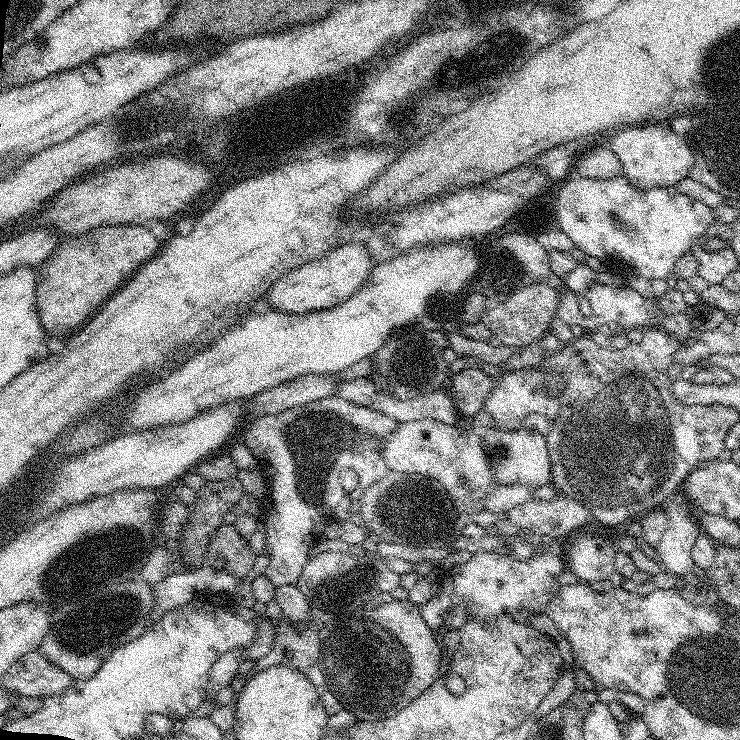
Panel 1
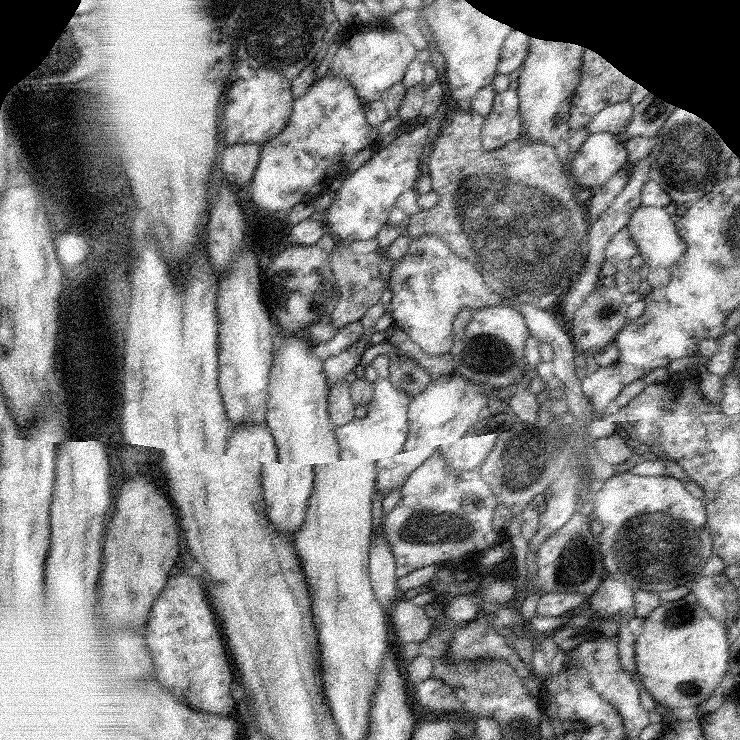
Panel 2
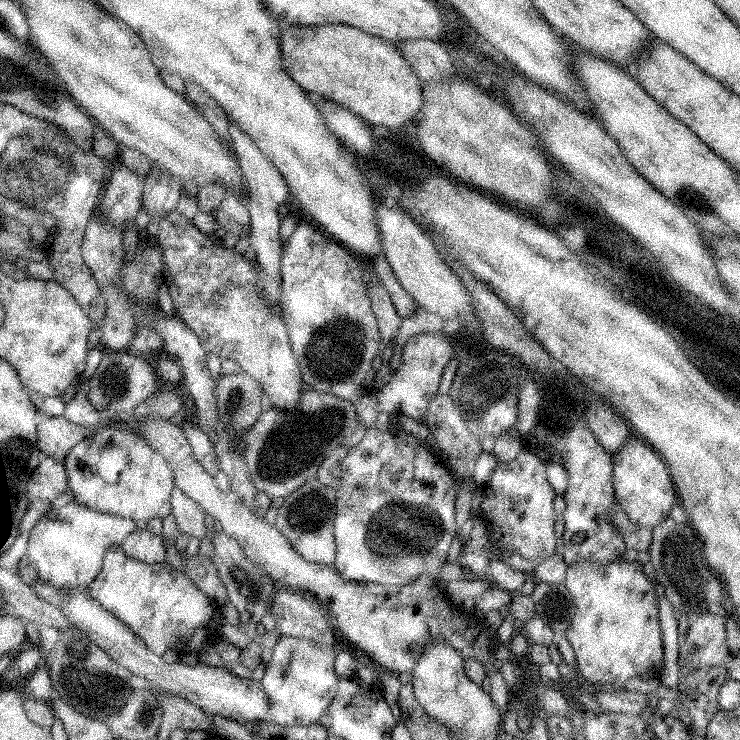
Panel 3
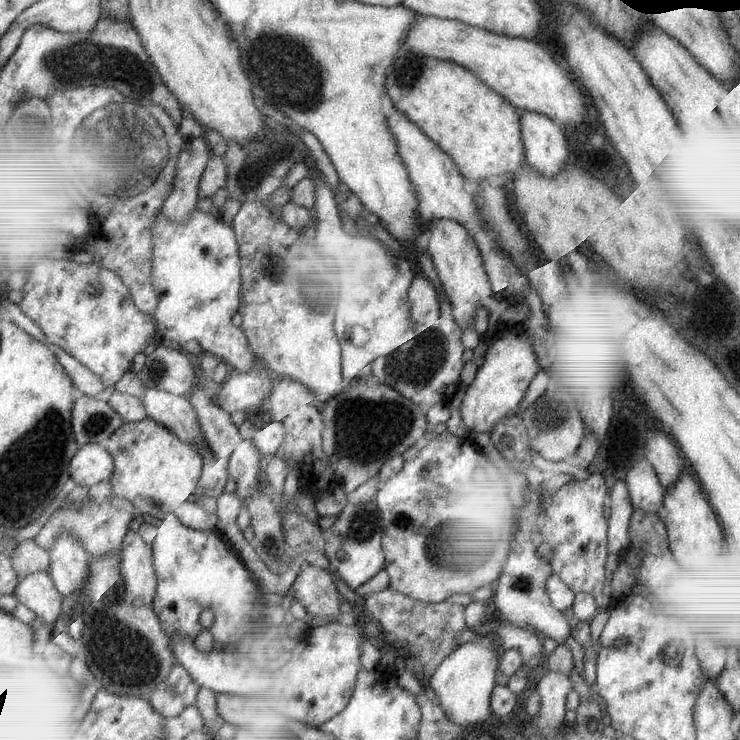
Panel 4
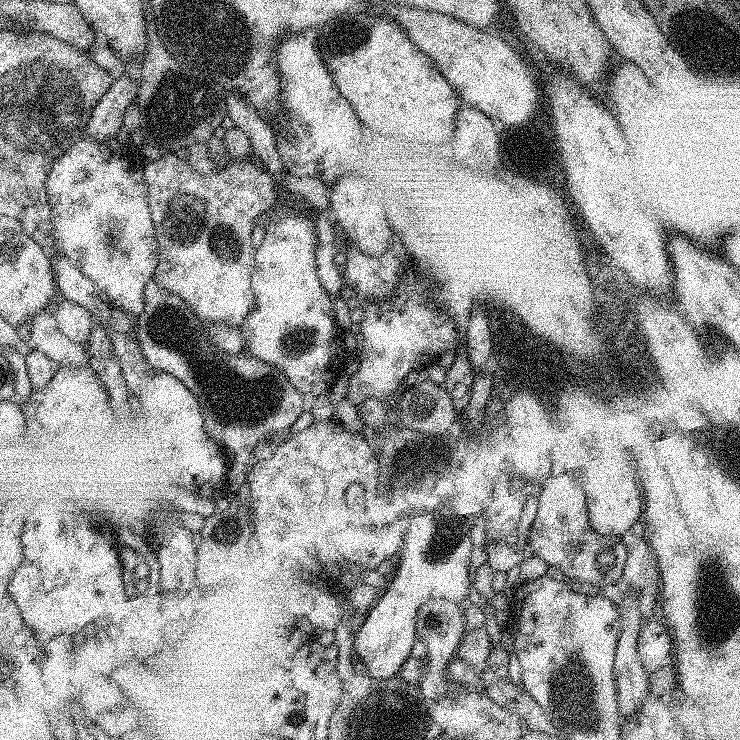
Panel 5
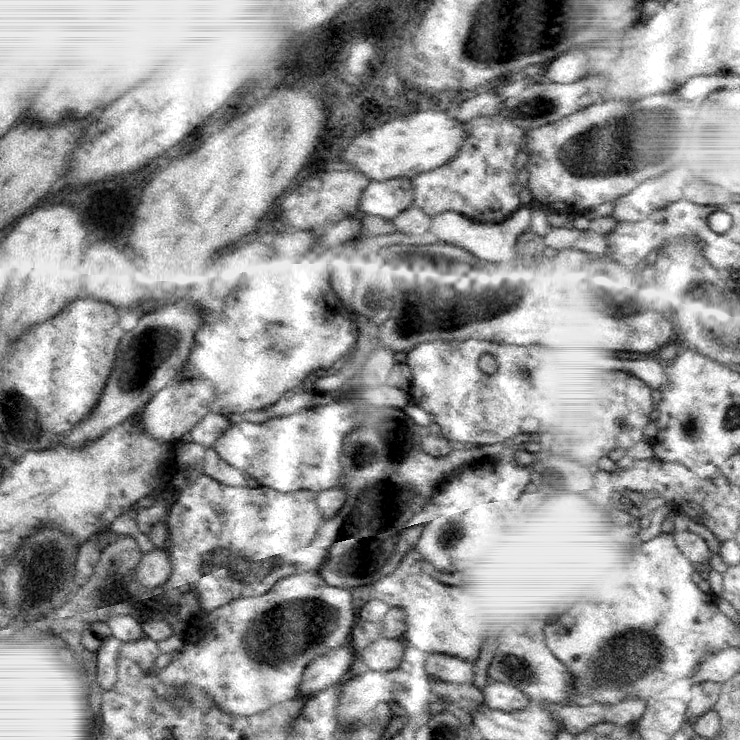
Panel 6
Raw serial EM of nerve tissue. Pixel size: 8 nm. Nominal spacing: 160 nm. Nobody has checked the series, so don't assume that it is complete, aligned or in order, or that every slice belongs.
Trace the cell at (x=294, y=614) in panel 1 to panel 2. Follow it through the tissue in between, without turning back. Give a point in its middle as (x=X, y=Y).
(x=551, y=603)

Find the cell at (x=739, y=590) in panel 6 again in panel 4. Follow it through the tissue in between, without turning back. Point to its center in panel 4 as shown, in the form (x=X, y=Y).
(x=178, y=692)

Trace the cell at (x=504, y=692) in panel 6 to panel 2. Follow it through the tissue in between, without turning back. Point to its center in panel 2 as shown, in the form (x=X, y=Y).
(x=716, y=594)

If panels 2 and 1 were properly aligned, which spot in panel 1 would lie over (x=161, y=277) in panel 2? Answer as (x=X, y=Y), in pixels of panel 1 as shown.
(x=443, y=133)

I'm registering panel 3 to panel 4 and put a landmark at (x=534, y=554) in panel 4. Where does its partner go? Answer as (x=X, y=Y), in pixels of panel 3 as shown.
(x=482, y=520)

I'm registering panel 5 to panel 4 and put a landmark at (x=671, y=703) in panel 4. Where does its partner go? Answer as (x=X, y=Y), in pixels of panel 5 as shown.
(x=587, y=682)

